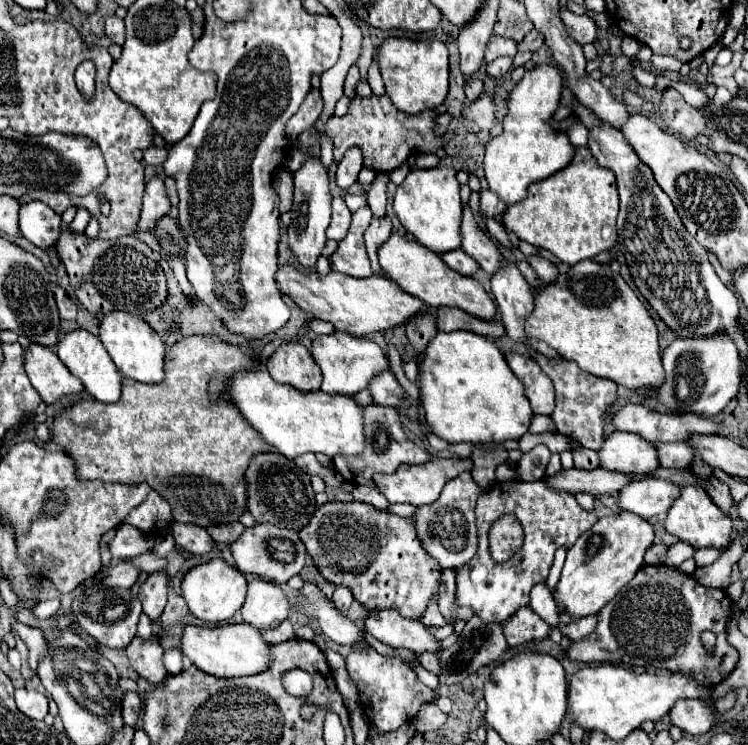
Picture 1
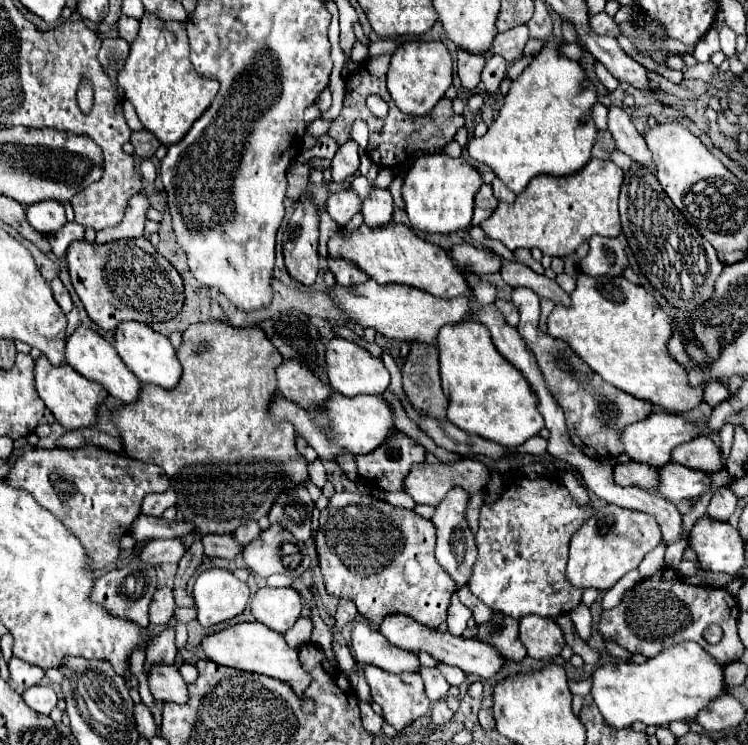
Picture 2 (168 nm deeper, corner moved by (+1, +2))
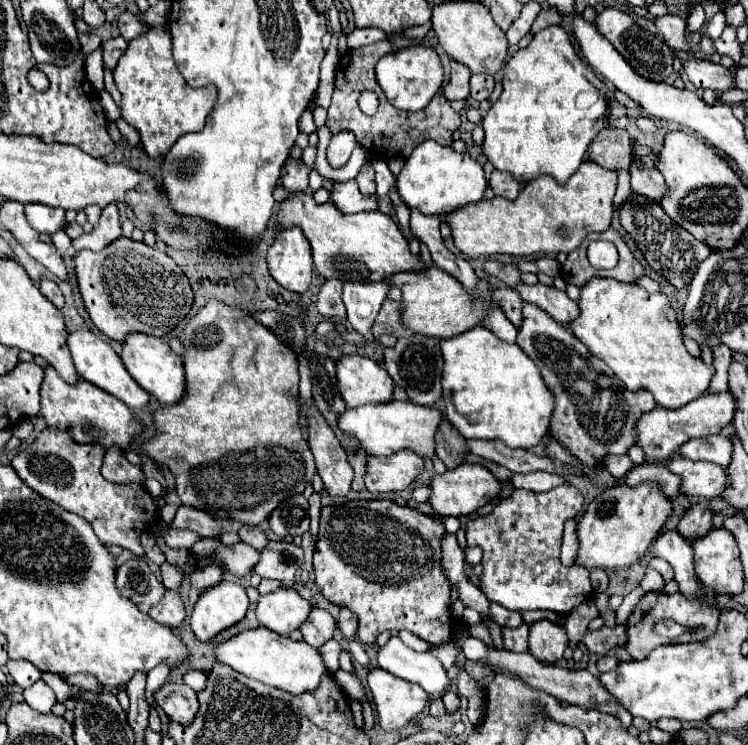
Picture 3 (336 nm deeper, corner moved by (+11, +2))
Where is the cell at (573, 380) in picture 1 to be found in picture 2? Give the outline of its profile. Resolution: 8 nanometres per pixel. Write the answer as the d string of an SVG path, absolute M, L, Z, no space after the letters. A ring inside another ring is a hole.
M512 288L512 298L510 302L518 308L520 312L520 324L518 332L526 346L534 352L542 374L550 386L550 392L554 394L556 402L564 410L566 416L566 428L570 432L570 438L578 448L582 448L588 454L594 456L618 456L622 454L622 442L620 434L628 424L634 424L642 418L646 418L652 410L652 404L646 400L638 400L626 392L620 392L612 384L604 382L598 378L590 368L586 368L584 360L578 358L568 344L562 340L550 338L548 334L538 330L538 320L540 320L540 302L530 288Z

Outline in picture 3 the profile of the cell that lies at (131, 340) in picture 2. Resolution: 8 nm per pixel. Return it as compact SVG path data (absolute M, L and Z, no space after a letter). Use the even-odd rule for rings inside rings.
M130 334L122 346L122 362L130 376L160 404L172 406L184 398L184 362L178 354L170 350L170 346L162 338L154 338L148 334Z

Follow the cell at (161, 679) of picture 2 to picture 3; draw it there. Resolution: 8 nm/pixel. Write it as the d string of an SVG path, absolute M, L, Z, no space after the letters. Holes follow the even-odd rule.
M188 688L188 696L186 692L168 690L166 696L156 698L156 704L164 710L164 714L170 720L180 724L190 724L198 712L198 694L192 688Z

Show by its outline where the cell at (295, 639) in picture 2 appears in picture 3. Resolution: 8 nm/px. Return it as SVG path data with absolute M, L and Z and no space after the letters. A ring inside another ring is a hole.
M314 608L310 618L300 628L304 640L314 648L320 648L324 642L332 640L334 630L336 630L336 620L326 610L320 608Z

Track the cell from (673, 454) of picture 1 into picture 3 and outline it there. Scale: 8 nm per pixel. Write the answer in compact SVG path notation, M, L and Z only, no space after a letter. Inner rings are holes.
M714 434L690 440L680 446L680 454L688 460L708 460L720 466L728 466L732 458L732 438Z

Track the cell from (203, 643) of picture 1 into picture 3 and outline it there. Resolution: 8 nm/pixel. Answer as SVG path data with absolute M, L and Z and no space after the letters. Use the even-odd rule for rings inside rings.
M254 628L240 632L238 636L220 644L216 648L216 656L222 664L228 664L230 668L244 672L244 676L276 686L290 694L312 692L320 686L320 680L324 676L332 676L332 672L326 668L326 662L316 648L312 648L304 640L294 642L292 638L280 636L268 628Z

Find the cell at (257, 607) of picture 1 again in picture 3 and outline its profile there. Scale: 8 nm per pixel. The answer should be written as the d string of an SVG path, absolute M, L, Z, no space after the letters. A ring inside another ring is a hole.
M280 588L272 594L260 596L256 616L262 626L286 636L306 622L312 608L312 602L304 600L296 590Z

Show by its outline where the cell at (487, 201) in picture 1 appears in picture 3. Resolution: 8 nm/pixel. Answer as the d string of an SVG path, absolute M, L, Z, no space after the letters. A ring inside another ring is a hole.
M494 170L490 174L490 188L494 190L496 196L502 196L502 198L516 198L520 194L520 190L524 188L524 184L526 182L516 180L510 172Z

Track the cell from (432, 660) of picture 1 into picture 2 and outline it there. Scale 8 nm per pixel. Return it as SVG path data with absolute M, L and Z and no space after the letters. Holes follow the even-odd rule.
M436 664L436 668L442 672L442 676L448 680L448 684L450 684L450 686L460 686L460 684L464 682L464 678L466 678L466 674L464 674L460 668L456 668L456 666Z

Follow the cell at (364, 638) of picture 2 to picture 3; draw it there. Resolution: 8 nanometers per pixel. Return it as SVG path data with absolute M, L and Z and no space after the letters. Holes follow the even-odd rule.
M392 636L388 644L378 650L378 664L394 676L418 682L428 694L444 694L452 684L452 678L434 654L416 652L398 636Z

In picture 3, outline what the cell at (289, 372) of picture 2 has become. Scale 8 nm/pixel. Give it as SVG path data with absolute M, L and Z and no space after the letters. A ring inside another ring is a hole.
M310 406L308 418L308 442L316 460L318 474L324 482L324 490L330 496L346 496L354 478L354 470L346 460L346 452L314 406Z

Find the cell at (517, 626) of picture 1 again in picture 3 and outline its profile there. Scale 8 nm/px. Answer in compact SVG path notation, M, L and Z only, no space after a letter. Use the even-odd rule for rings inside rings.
M540 620L530 626L530 654L540 662L554 664L562 658L568 646L566 630L550 620Z

